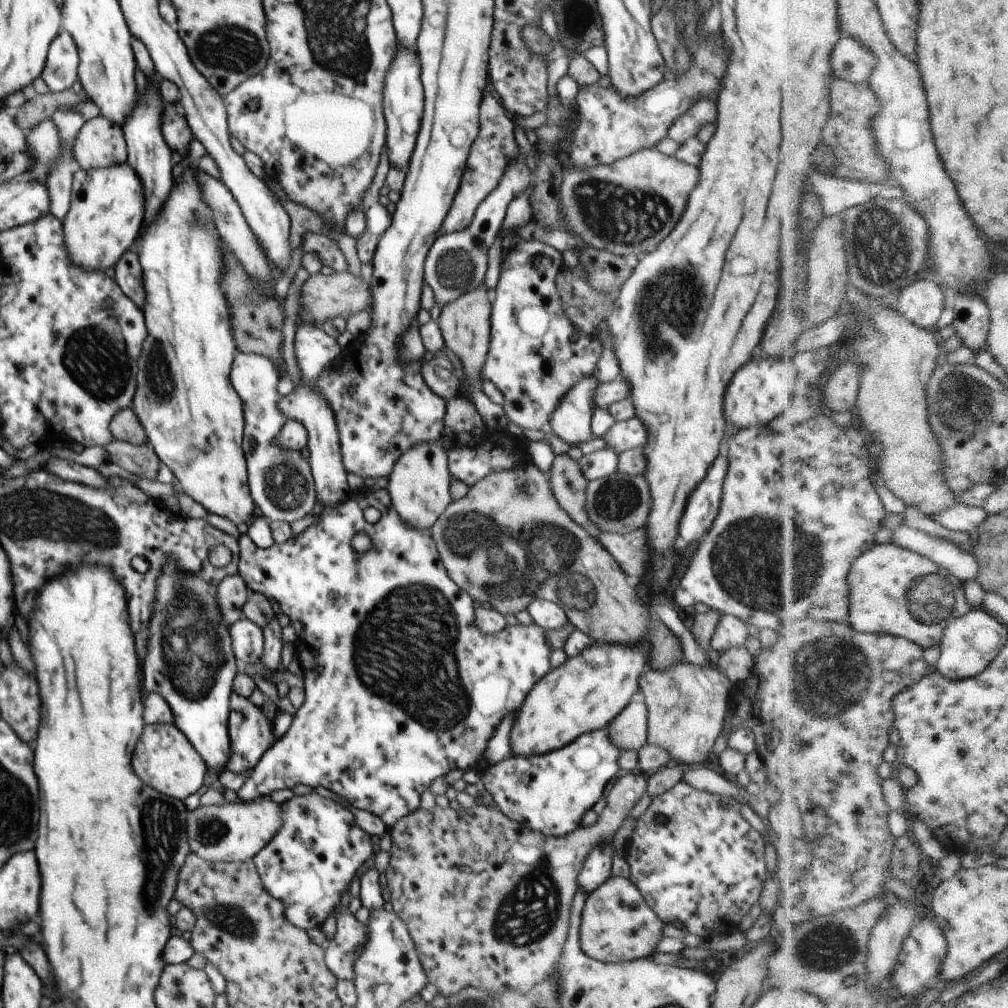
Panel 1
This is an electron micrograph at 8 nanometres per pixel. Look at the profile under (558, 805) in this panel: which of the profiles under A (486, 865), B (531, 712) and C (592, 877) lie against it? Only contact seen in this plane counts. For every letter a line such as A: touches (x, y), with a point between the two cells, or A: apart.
A: touches (532, 829)
B: touches (562, 746)
C: apart

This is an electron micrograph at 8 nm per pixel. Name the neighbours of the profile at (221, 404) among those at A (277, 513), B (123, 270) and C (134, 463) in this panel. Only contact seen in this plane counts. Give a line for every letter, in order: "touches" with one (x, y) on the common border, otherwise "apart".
A: touches (243, 429)
B: touches (142, 277)
C: touches (154, 451)

